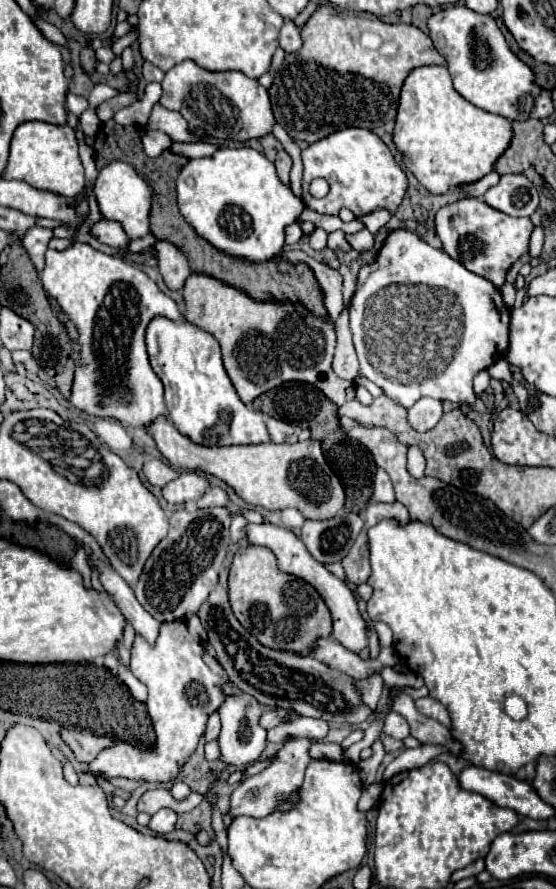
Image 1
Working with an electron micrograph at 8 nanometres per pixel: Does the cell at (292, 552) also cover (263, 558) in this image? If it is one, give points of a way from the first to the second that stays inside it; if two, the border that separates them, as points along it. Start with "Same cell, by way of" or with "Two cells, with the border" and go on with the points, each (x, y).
Two cells, with the border (244, 543), (270, 549), (276, 556), (280, 571), (310, 583), (324, 598), (333, 621)

